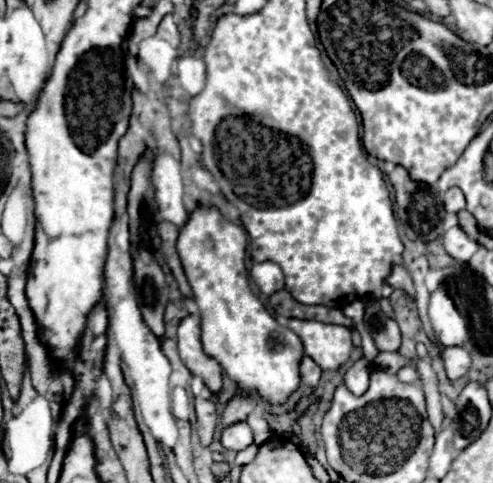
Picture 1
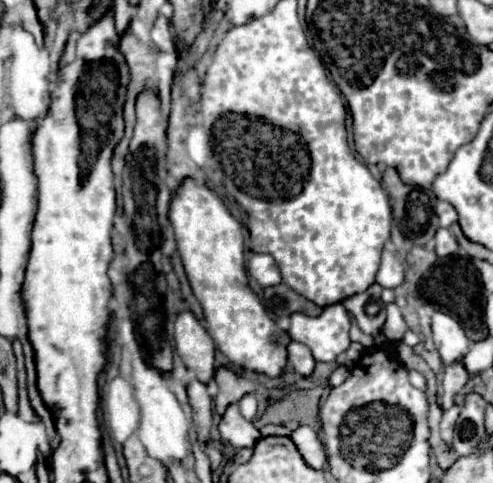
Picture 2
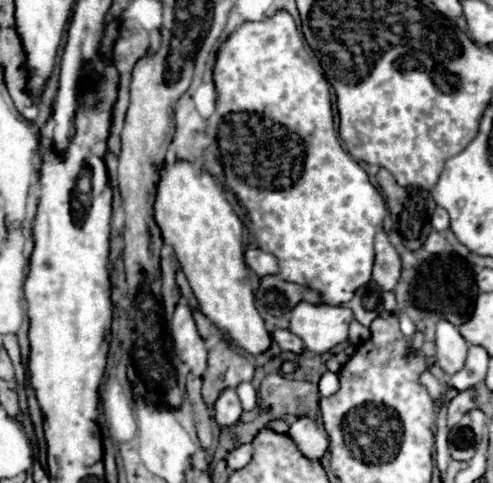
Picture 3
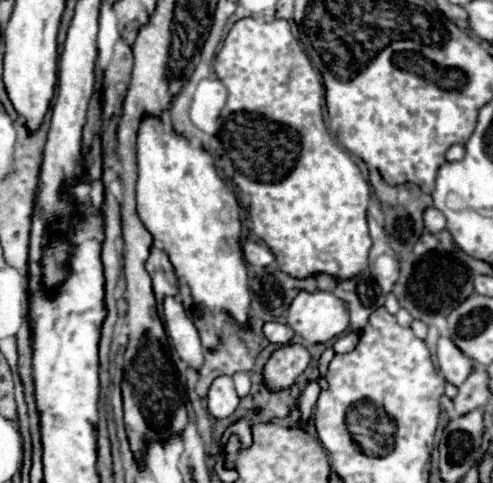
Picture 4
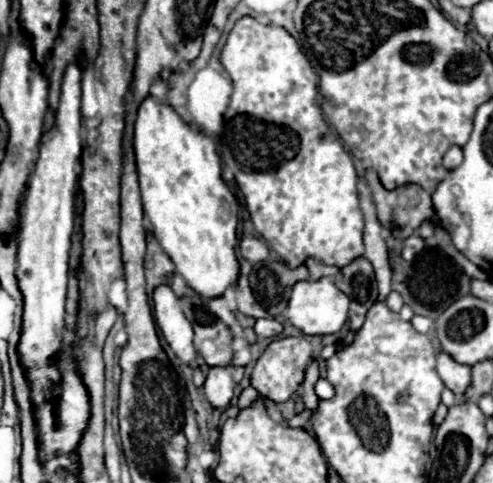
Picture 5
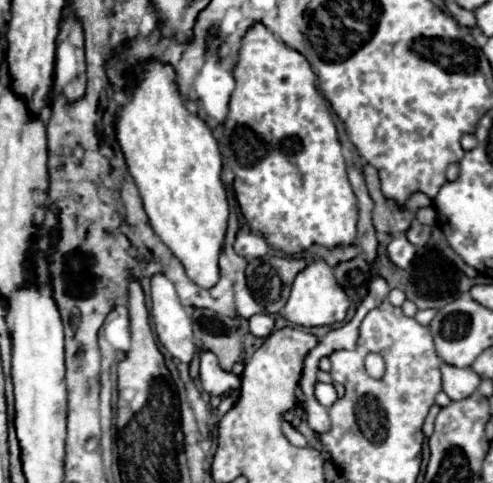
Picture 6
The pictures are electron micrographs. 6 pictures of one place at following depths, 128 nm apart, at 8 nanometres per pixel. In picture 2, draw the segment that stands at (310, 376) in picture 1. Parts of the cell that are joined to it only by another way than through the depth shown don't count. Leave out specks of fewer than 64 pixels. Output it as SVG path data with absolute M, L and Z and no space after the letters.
M292 340L288 344L288 362L302 376L310 376L314 370L314 364L316 364L312 352L308 352L308 348L304 348L304 344L300 344L296 340Z

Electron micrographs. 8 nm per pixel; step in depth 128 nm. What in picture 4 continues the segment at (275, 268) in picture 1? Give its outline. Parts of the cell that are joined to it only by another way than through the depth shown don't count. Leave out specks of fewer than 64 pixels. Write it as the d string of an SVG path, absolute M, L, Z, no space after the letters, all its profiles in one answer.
M246 242L246 244L242 246L242 250L244 250L246 262L252 264L252 266L268 266L270 262L274 262L274 256L272 256L270 248L264 246L264 244Z

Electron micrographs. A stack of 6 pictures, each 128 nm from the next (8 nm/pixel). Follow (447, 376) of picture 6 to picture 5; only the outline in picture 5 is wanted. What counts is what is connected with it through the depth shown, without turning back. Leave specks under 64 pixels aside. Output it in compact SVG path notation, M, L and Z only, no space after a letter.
M440 352L436 370L438 370L444 386L454 392L456 400L464 402L464 392L468 390L468 384L470 384L470 368L454 362L446 352Z

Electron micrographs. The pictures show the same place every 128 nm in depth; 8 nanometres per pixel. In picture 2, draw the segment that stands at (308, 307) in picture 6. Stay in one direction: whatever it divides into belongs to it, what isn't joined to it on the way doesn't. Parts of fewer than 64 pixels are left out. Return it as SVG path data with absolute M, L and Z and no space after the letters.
M332 304L322 310L320 316L292 314L292 326L288 330L292 340L306 344L318 362L334 362L350 346L348 338L350 314L342 304Z

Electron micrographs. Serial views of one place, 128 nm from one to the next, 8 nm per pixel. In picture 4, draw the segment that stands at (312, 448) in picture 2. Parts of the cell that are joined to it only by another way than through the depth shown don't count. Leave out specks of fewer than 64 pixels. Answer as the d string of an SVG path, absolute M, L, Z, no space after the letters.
M310 380L308 386L304 388L300 400L298 400L298 406L302 410L302 420L308 420L310 414L312 414L312 408L318 400L318 394L320 394L320 386L318 386L318 380Z

